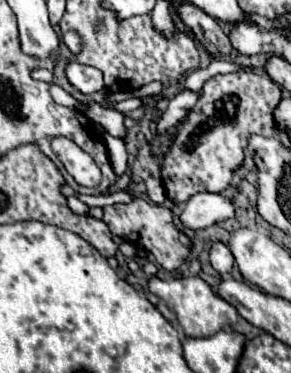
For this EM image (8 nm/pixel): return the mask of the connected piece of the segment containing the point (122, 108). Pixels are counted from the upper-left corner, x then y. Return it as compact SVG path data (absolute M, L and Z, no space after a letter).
M129 98L127 100L118 102L118 103L114 103L113 104L113 108L116 109L117 111L121 112L122 114L126 114L130 111L133 111L139 107L142 106L142 100L139 98Z

